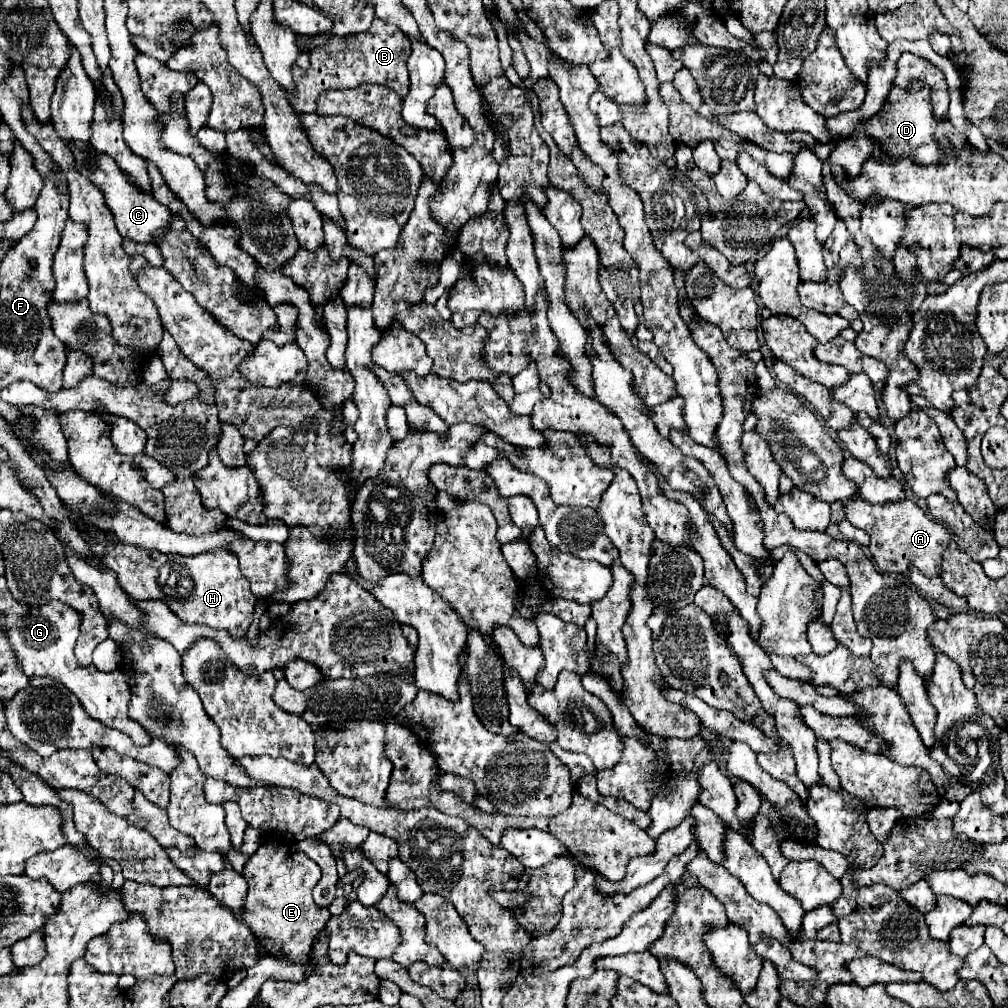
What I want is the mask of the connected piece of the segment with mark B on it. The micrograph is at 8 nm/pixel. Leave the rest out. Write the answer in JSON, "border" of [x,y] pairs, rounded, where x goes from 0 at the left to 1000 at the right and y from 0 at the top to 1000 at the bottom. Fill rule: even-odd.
{"border":[[[371,18],[365,32],[333,36],[325,48],[315,48],[310,54],[310,65],[306,71],[292,69],[296,85],[294,95],[286,95],[294,111],[313,111],[313,97],[325,87],[345,89],[355,83],[379,83],[391,87],[399,97],[405,93],[405,69],[403,60],[407,56],[407,40],[395,26],[389,26],[377,18]]]}

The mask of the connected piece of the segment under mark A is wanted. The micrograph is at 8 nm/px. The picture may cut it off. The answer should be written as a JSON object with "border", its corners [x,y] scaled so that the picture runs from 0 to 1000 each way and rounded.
{"border":[[[845,494],[837,500],[839,514],[863,530],[863,552],[867,554],[871,565],[899,569],[903,562],[909,562],[917,571],[933,569],[935,550],[942,538],[940,526],[915,508],[905,496],[863,500],[853,494]]]}

